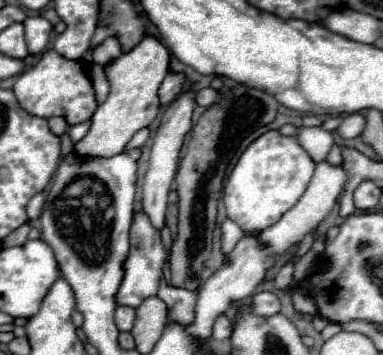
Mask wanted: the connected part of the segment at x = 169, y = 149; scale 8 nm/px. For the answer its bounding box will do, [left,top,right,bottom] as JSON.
[140,93,194,231]

